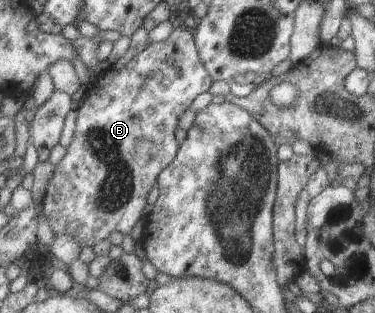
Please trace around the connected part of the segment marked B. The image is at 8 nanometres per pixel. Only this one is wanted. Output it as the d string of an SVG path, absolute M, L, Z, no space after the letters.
M183 26L176 28L167 41L151 43L149 47L133 57L120 71L115 71L115 69L111 67L101 79L96 79L92 84L89 84L86 91L89 97L77 109L77 121L75 123L73 139L66 148L63 159L56 165L54 178L47 188L43 201L44 215L48 219L53 231L56 234L70 235L72 238L79 240L79 243L84 248L87 246L95 247L99 241L107 239L113 231L120 231L122 234L131 235L131 233L133 233L133 227L141 221L141 218L145 218L143 213L145 213L145 207L147 207L147 203L149 203L147 197L149 197L149 191L153 189L153 185L158 183L159 174L161 174L166 167L169 167L171 163L175 161L175 158L178 157L181 145L179 145L179 141L177 141L177 137L175 137L175 131L177 131L177 125L179 125L181 115L183 115L187 109L191 108L191 103L193 103L201 93L205 93L211 89L212 81L210 72L200 58L195 31Z

